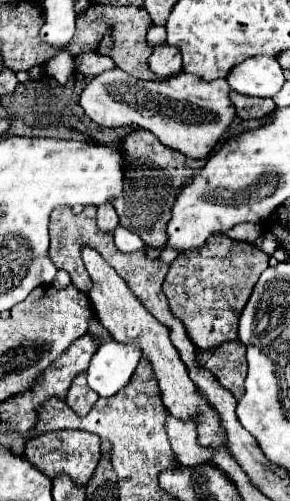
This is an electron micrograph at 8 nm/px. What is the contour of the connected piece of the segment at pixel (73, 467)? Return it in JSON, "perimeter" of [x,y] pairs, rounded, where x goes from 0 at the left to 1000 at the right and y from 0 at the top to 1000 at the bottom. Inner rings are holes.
{"perimeter":[[[193,858],[193,862],[152,862],[124,874],[103,874],[83,894],[83,914],[131,934],[166,954],[193,954],[207,946],[234,946],[248,962],[297,966],[345,918],[345,874],[317,862],[290,858]]]}

